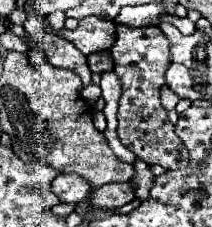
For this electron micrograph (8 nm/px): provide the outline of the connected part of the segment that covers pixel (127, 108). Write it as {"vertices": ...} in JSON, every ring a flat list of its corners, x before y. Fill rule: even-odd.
{"vertices":[[117,24,117,42,111,48,111,54,115,60,115,72,123,80,117,128,123,146,147,164,161,164,167,170,185,168,189,162,189,152,181,138,175,134,175,126,169,122,167,110,161,106,159,100,161,86,165,84,165,72,173,62,169,40,157,26,131,28,125,24]]}

